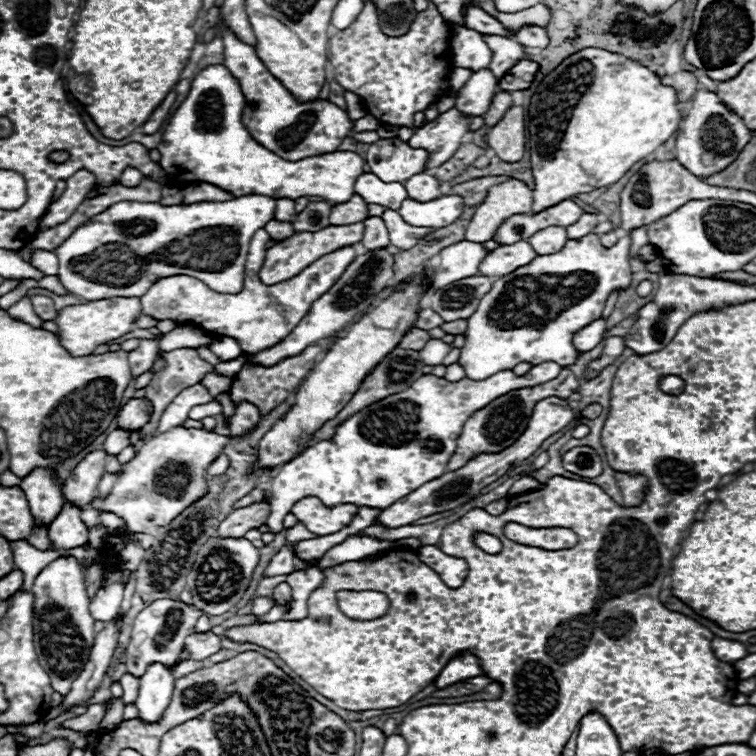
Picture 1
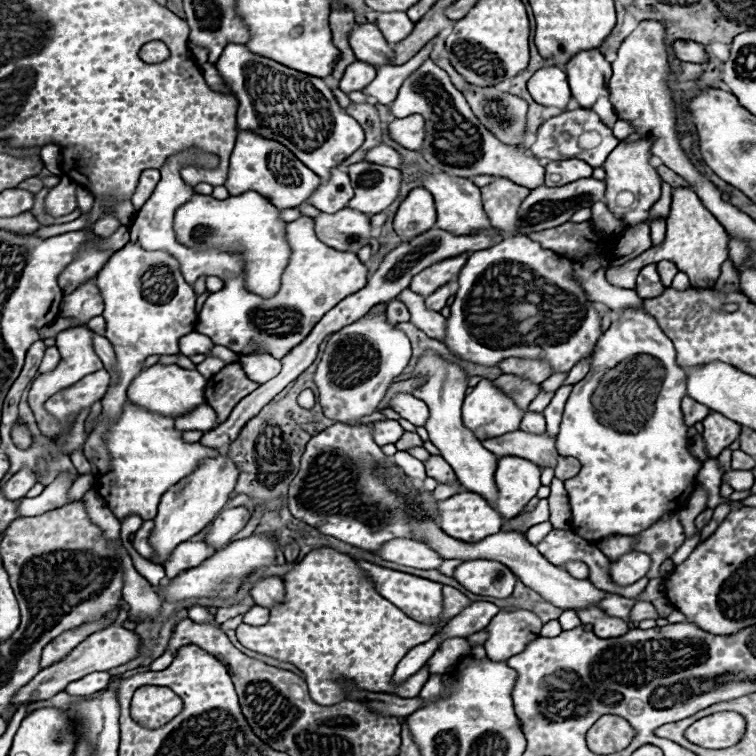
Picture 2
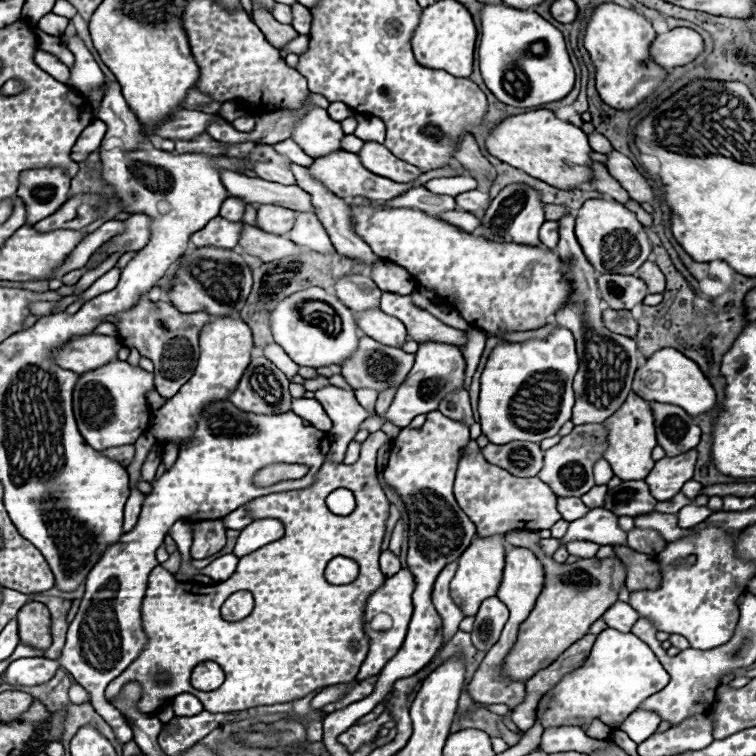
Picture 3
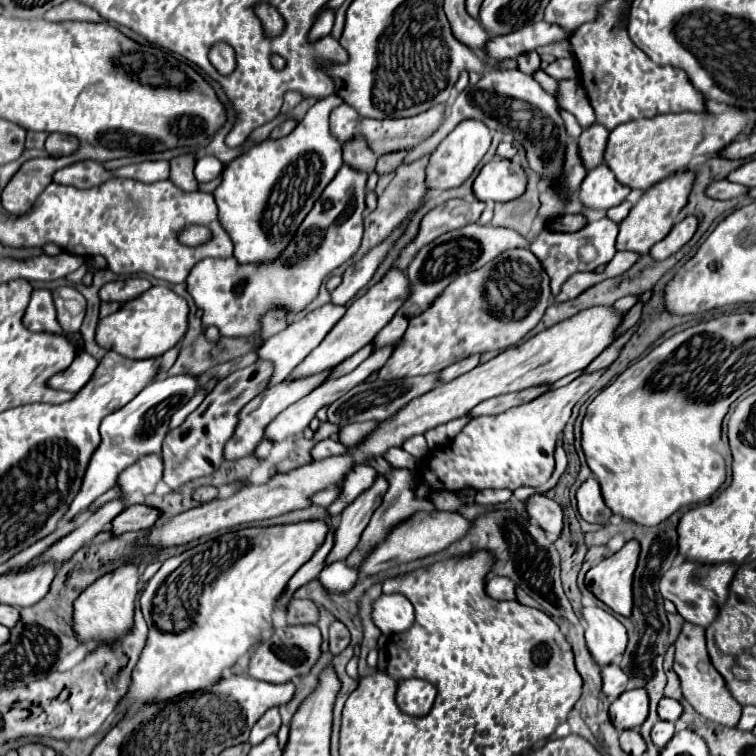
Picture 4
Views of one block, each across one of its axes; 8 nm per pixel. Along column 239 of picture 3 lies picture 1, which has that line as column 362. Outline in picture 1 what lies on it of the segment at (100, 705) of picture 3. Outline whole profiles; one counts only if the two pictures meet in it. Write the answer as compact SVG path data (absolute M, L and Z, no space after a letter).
M540 364L524 376L502 370L486 380L462 378L458 382L448 382L434 374L420 376L410 388L386 396L346 418L330 440L316 442L280 468L270 482L272 500L266 520L268 530L272 534L284 532L284 516L306 496L320 498L328 506L354 504L358 508L388 508L422 484L448 472L446 466L456 450L462 426L478 408L484 408L512 390L550 382L560 370L562 368L554 364Z

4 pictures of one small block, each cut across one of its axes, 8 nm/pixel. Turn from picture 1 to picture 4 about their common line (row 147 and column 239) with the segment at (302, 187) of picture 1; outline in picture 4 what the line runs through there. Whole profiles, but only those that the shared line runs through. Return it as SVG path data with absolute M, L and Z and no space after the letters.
M328 96L318 100L304 120L284 138L278 140L264 140L260 146L254 146L244 156L236 158L224 168L220 186L212 192L216 206L218 206L218 220L222 228L234 242L234 258L240 262L264 262L264 258L276 258L280 250L292 240L300 222L312 210L316 198L322 190L332 182L336 172L342 168L342 146L330 136L328 130L328 114L334 106L340 106L340 98Z

